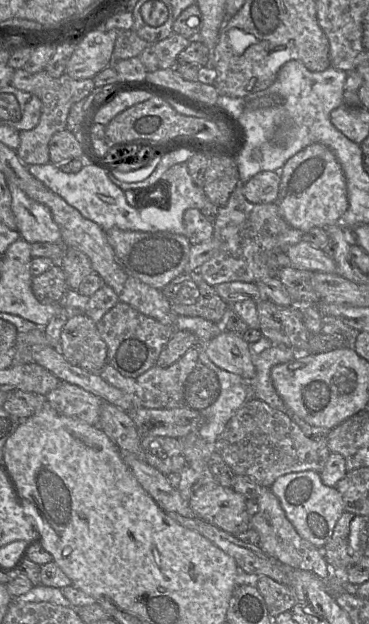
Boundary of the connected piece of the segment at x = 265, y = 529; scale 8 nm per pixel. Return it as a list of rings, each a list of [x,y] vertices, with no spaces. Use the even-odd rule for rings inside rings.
[[[258,485],[256,497],[259,510],[251,517],[250,528],[255,530],[260,537],[258,546],[267,555],[277,559],[281,563],[294,569],[312,572],[323,581],[326,581],[328,576],[333,572],[333,569],[327,563],[323,550],[303,539],[297,533],[291,522],[287,519],[280,501],[270,488]]]

